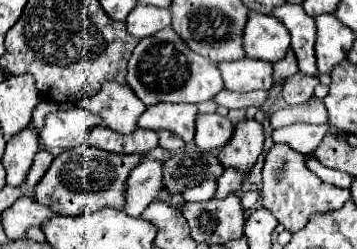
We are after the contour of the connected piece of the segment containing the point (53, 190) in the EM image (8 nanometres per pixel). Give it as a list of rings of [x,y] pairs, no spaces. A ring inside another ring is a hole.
[[[80,145],[76,149],[68,149],[58,155],[42,181],[36,185],[32,197],[50,207],[56,215],[82,215],[92,213],[102,207],[122,209],[124,207],[124,181],[128,179],[128,171],[140,163],[140,155],[108,155],[104,151],[96,151],[94,147]]]

